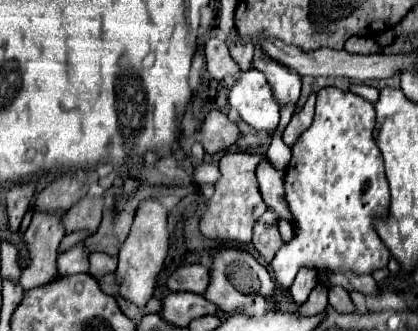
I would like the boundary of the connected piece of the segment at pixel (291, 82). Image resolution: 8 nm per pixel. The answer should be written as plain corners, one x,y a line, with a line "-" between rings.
263,56
263,58
255,58
253,66
257,70
261,70
271,86
273,98
281,104
281,106
289,106
289,104
297,104
299,100
299,92
301,92
301,78
297,72
289,70
287,66
281,66
279,62
273,62
271,58

